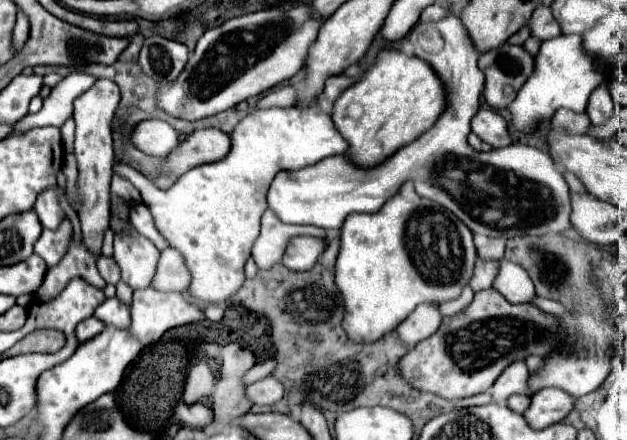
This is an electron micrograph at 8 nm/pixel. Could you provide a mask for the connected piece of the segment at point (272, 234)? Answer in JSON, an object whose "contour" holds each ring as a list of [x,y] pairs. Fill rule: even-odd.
{"contour":[[[269,209],[261,217],[261,233],[253,245],[251,257],[255,259],[257,269],[269,269],[281,261],[287,241],[295,235],[315,235],[325,237],[325,229],[303,227],[303,225],[285,225]]]}

